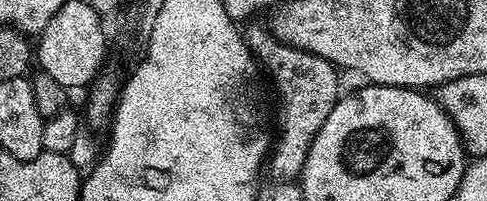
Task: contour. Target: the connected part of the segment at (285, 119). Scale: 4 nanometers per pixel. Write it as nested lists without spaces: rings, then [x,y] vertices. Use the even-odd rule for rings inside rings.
[[[256,24],[247,29],[248,49],[256,57],[259,67],[272,75],[272,84],[276,87],[276,96],[280,99],[280,129],[274,132],[274,143],[266,161],[266,172],[276,182],[292,182],[299,177],[304,168],[306,154],[322,128],[322,122],[330,118],[337,100],[342,95],[340,76],[335,64],[318,54],[310,54],[301,48],[283,44],[272,35],[267,27]]]

